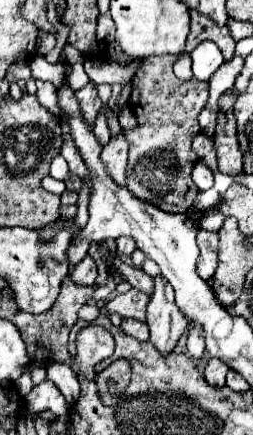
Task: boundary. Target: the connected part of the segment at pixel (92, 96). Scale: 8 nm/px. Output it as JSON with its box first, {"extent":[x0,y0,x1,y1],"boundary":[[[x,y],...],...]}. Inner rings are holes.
{"extent":[78,81,102,125],"boundary":[[[90,81],[86,87],[82,87],[78,93],[78,99],[80,99],[80,107],[82,107],[82,113],[84,113],[84,119],[92,125],[100,107],[102,107],[102,101],[98,97],[98,91],[96,91],[96,85]]]}

